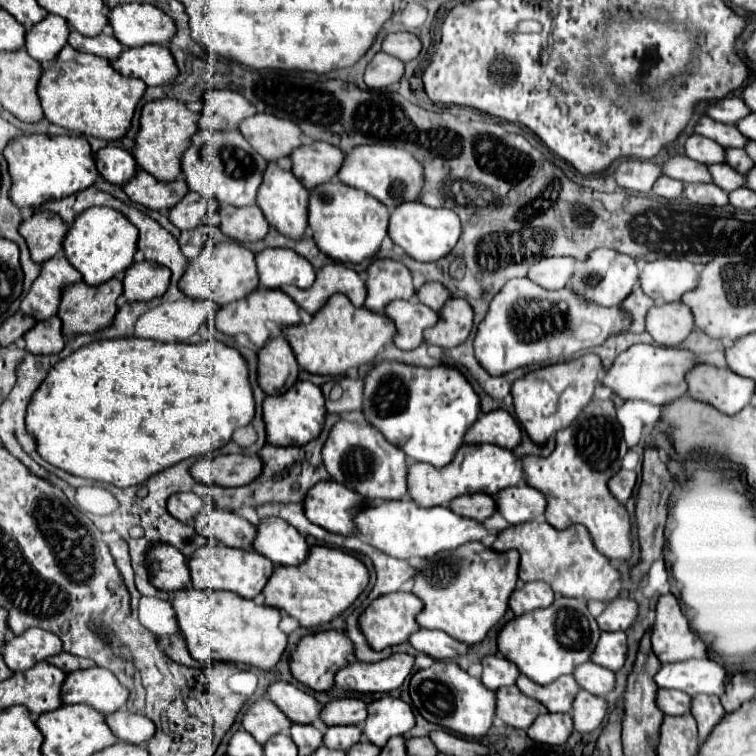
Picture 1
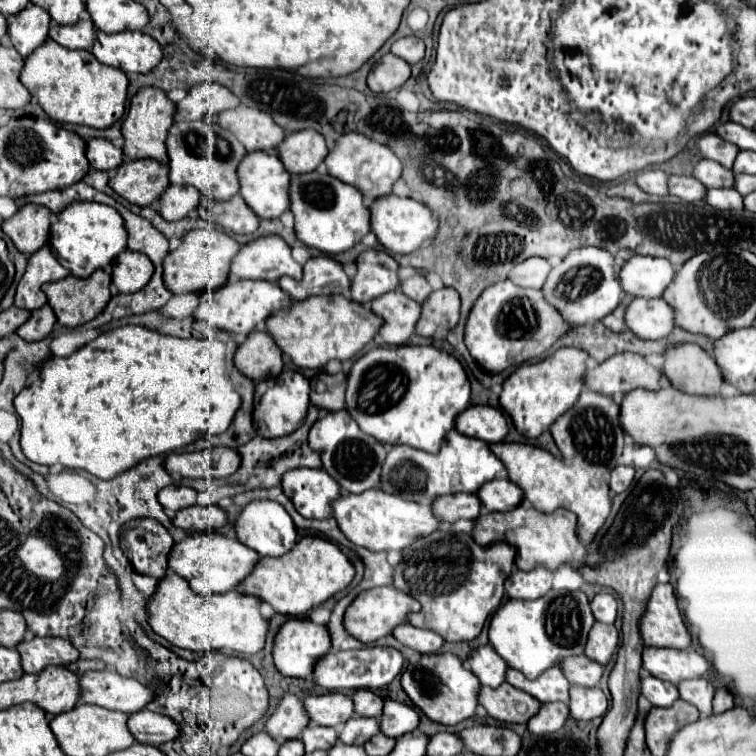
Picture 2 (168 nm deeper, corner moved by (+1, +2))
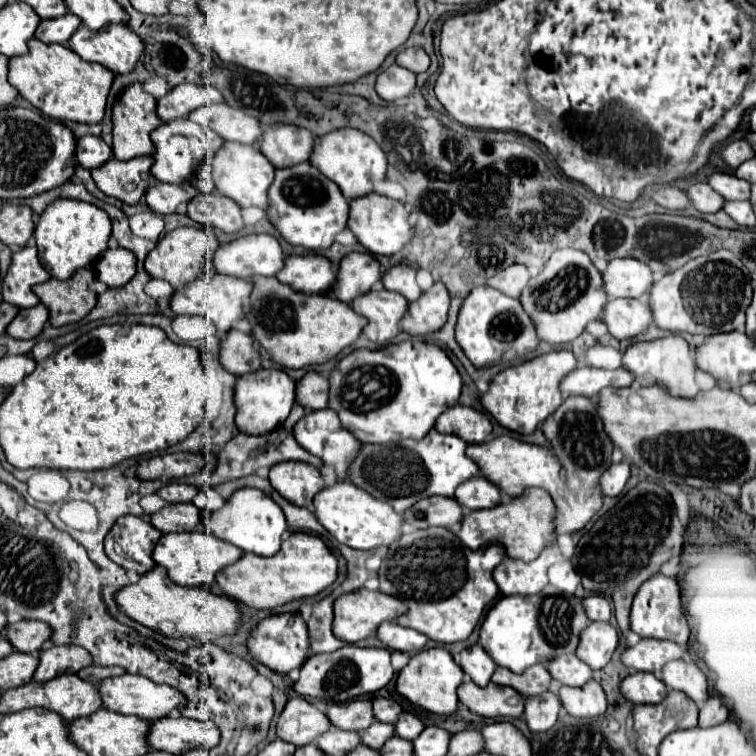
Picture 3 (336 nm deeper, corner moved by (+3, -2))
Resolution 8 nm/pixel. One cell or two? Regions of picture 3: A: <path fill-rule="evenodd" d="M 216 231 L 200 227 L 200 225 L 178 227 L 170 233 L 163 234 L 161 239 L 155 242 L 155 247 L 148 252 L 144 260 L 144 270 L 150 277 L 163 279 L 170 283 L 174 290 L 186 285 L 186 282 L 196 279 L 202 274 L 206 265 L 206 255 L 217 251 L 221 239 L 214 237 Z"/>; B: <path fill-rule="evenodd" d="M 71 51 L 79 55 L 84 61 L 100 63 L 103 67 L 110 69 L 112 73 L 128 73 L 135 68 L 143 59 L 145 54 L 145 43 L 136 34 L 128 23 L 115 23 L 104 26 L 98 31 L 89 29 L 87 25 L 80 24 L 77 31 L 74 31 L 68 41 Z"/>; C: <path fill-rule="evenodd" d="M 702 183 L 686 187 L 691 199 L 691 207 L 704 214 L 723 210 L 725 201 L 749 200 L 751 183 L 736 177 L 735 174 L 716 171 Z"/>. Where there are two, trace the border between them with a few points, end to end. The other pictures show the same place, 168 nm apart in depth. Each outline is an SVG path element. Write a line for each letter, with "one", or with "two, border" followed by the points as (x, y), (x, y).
A: one
B: one
C: two, border (704, 180), (715, 190), (726, 200)

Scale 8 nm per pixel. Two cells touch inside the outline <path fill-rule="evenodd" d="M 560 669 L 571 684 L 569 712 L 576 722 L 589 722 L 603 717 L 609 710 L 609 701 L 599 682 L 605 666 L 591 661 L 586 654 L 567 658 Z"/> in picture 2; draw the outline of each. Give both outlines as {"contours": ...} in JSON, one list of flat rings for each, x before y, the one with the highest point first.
{"contours":[[[582,654,567,658,563,663,560,663,560,669,564,672,571,686,590,688,599,686,605,666,591,661,586,657,586,654]],[[571,686,569,712,576,722,589,722,603,717,609,710,609,701,600,686]]]}

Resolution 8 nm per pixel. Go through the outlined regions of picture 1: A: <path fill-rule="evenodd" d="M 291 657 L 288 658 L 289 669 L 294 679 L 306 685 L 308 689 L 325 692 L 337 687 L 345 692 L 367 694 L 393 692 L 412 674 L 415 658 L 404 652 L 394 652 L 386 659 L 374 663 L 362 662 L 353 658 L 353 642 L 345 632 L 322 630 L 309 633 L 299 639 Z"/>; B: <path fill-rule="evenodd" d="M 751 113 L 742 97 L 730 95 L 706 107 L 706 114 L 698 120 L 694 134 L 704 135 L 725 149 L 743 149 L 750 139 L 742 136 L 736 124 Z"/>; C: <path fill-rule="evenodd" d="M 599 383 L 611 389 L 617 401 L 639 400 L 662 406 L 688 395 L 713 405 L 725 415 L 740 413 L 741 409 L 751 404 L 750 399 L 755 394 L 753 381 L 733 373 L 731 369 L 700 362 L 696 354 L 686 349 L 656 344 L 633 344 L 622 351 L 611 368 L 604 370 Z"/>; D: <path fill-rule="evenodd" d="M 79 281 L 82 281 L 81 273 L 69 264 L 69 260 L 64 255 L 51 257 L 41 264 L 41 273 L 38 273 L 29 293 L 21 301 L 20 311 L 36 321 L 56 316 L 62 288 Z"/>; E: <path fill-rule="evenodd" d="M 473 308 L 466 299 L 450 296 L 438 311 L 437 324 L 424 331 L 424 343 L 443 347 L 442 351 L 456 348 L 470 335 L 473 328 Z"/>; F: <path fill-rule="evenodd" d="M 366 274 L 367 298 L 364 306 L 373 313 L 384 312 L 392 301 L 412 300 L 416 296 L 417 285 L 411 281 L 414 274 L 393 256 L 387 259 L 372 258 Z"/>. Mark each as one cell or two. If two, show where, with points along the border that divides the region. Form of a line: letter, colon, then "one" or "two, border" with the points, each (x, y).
A: two, border (351, 657), (333, 676), (334, 686)
B: two, border (705, 114), (715, 120), (735, 125)
C: two, border (700, 362), (696, 363), (684, 376), (687, 394)
D: one
E: one
F: one

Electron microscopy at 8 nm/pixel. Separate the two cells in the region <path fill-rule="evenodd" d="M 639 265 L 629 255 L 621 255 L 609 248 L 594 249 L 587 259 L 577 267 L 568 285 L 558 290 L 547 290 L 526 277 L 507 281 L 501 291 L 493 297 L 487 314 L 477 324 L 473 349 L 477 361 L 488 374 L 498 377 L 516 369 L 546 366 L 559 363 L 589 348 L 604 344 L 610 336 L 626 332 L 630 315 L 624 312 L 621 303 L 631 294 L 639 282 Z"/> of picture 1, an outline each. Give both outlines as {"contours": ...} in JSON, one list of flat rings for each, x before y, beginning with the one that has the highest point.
{"contours":[[[609,248,594,249,587,259,577,267,569,279,566,288,584,302,592,302,600,306,621,306,621,303,631,294,634,285,639,282,639,265,629,255,621,255,618,251]],[[526,276,510,279,493,297,487,314,477,324,473,349,483,370,498,377,520,368,571,359,604,344,610,336,626,332,629,323,630,315,621,306,606,308,584,302,566,287,547,290]]]}

